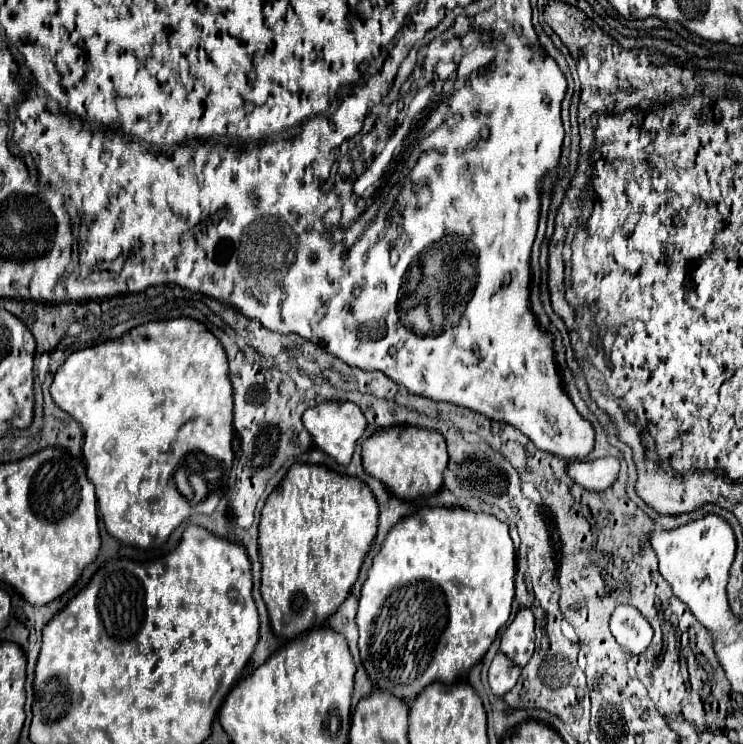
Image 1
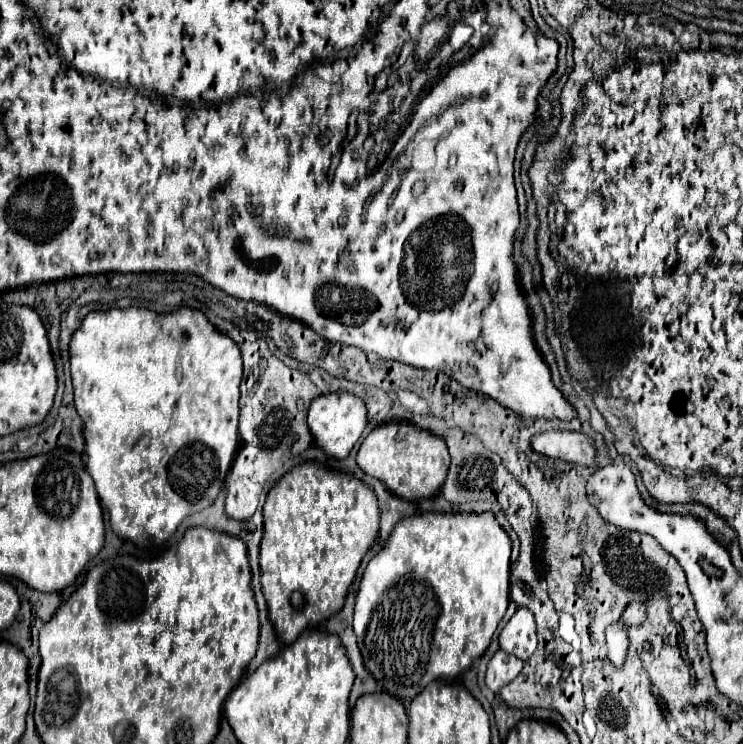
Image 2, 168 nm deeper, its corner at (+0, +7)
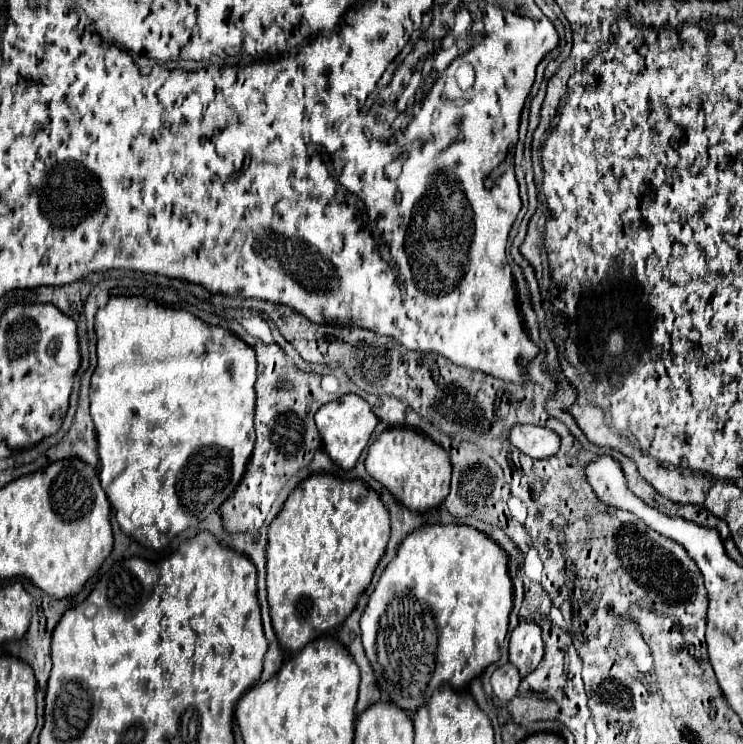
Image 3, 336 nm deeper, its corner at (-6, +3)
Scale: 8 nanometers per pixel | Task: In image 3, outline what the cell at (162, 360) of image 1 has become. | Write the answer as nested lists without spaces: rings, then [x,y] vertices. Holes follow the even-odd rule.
[[[110,297],[108,305],[102,307],[96,315],[96,337],[98,337],[98,367],[92,375],[90,387],[90,413],[96,425],[98,435],[98,457],[100,457],[100,483],[106,491],[110,505],[116,513],[120,529],[136,539],[140,545],[150,549],[166,547],[180,531],[196,527],[204,521],[212,511],[216,511],[238,487],[248,459],[254,449],[254,381],[256,381],[256,355],[254,349],[244,343],[232,331],[200,321],[188,311],[166,309],[158,301],[150,301],[144,297]]]

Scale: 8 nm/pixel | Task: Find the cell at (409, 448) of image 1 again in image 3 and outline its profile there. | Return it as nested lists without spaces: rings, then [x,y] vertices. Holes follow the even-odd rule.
[[[386,429],[370,447],[366,457],[368,473],[380,481],[410,511],[424,513],[444,503],[450,491],[450,455],[424,433],[414,429]]]

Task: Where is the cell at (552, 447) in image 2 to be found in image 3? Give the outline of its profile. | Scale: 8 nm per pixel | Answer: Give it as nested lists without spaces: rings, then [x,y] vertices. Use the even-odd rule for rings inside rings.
[[[514,425],[510,429],[510,441],[522,453],[534,459],[546,459],[550,455],[556,455],[560,447],[560,437],[552,429],[538,425]]]

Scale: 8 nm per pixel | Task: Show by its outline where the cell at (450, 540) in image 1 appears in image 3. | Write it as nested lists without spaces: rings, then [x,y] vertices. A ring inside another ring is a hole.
[[[442,523],[412,531],[400,543],[396,557],[388,563],[360,621],[362,643],[366,657],[374,667],[380,691],[400,709],[414,713],[428,703],[432,691],[442,683],[450,683],[456,691],[466,689],[476,675],[496,663],[502,655],[512,595],[508,557],[486,533],[468,525]]]

